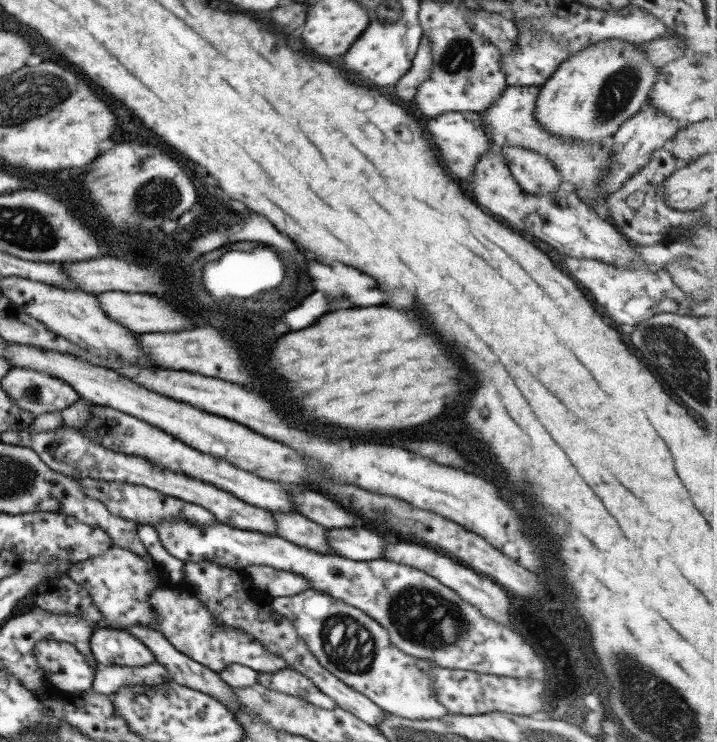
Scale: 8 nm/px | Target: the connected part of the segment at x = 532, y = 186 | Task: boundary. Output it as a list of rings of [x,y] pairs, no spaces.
[[[503,146],[499,148],[513,180],[525,194],[543,196],[565,187],[561,173],[542,154],[527,148]]]

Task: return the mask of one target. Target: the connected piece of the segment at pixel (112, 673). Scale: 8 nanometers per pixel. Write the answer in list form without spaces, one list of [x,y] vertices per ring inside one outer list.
[[[155,660],[151,664],[145,664],[143,666],[117,666],[116,664],[103,666],[102,664],[98,664],[94,670],[89,689],[97,694],[110,695],[122,686],[158,685],[163,682],[169,682],[168,672],[166,671],[166,668],[163,668],[163,665]]]

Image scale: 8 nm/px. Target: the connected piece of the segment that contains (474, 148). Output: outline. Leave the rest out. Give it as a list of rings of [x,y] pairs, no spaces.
[[[471,111],[463,112],[446,112],[437,116],[437,118],[429,118],[425,122],[425,130],[431,136],[431,142],[437,148],[439,160],[443,162],[443,166],[447,168],[449,174],[457,176],[457,178],[469,178],[473,172],[473,164],[477,159],[489,148],[494,145],[483,133],[482,118],[480,113]]]

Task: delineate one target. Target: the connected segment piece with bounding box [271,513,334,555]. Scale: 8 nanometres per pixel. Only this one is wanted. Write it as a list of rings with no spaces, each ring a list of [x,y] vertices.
[[[271,513],[276,526],[276,535],[285,541],[301,546],[305,550],[313,550],[321,554],[333,555],[327,547],[324,527],[315,521],[305,518],[299,513]]]

